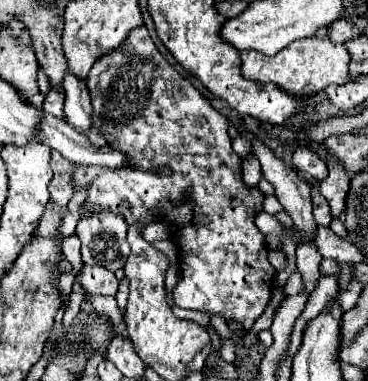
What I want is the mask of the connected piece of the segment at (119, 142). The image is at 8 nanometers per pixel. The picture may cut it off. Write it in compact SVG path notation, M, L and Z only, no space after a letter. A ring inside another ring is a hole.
M136 27L122 43L122 47L118 47L118 51L112 51L110 55L102 55L102 59L98 59L98 63L94 63L94 67L90 69L90 75L88 75L88 91L90 91L90 97L92 97L92 127L96 127L100 131L100 135L108 141L110 147L114 147L116 151L122 151L122 155L126 155L126 159L130 159L130 167L122 167L122 171L106 171L104 167L92 167L90 171L86 171L86 167L76 167L74 171L74 189L80 191L80 189L86 189L86 199L82 203L82 213L80 217L86 213L86 211L114 211L116 215L122 215L126 219L128 225L140 225L140 227L146 227L146 225L152 225L152 223L166 223L170 227L170 231L176 235L172 237L178 247L180 247L180 253L178 253L178 265L180 265L180 279L174 287L174 301L178 307L184 307L184 309L200 309L200 311L208 311L210 315L214 313L220 313L224 315L228 321L230 319L236 319L238 323L242 323L244 329L250 329L254 325L254 321L262 315L264 307L268 305L270 301L270 295L272 295L272 289L274 289L274 275L276 275L276 269L270 265L268 261L268 249L266 249L266 241L264 241L264 235L258 231L258 227L254 225L254 215L262 211L262 203L264 203L264 193L258 189L258 187L246 187L242 183L242 159L240 155L234 155L232 147L230 147L230 137L228 137L228 119L218 113L210 101L190 85L190 81L186 81L176 69L172 69L172 65L162 57L162 53L156 49L154 41L150 39L146 27ZM124 117L126 121L122 123L124 127L102 127L106 121L114 121L118 125L118 119ZM154 167L174 167L174 175L154 175Z

